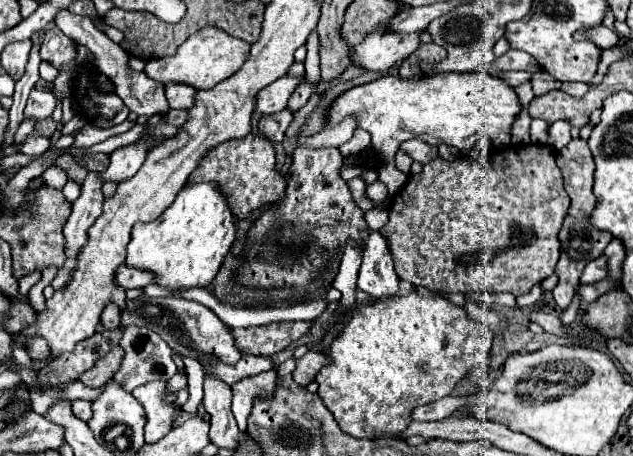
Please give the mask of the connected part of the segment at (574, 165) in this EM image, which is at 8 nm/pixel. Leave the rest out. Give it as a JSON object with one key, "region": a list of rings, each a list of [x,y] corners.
{"region":[[[577,137],[577,139],[571,139],[571,143],[567,147],[563,147],[561,151],[557,151],[557,167],[561,169],[563,173],[563,179],[565,179],[565,191],[571,199],[571,207],[565,215],[565,221],[563,221],[563,227],[561,227],[561,233],[559,233],[559,241],[561,241],[561,259],[555,267],[555,273],[559,275],[559,285],[553,289],[553,297],[555,297],[555,303],[561,307],[561,309],[567,309],[571,305],[571,299],[575,295],[575,287],[579,285],[579,277],[585,269],[585,263],[597,259],[599,255],[603,255],[603,249],[607,247],[607,243],[613,239],[613,235],[601,231],[601,229],[595,229],[591,223],[589,223],[589,217],[595,209],[595,195],[593,195],[593,171],[595,171],[595,161],[593,161],[593,153],[591,149],[587,147],[587,141]]]}

